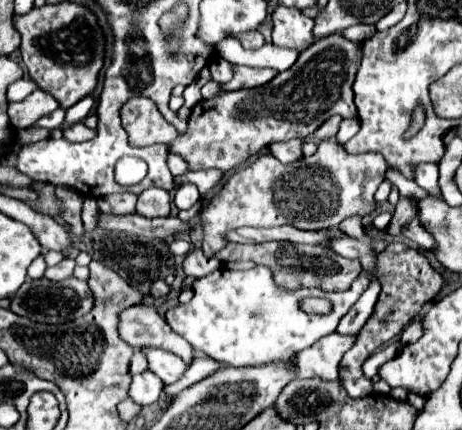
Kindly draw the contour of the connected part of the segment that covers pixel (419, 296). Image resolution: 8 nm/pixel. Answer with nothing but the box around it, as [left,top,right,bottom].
[339,243,443,396]

